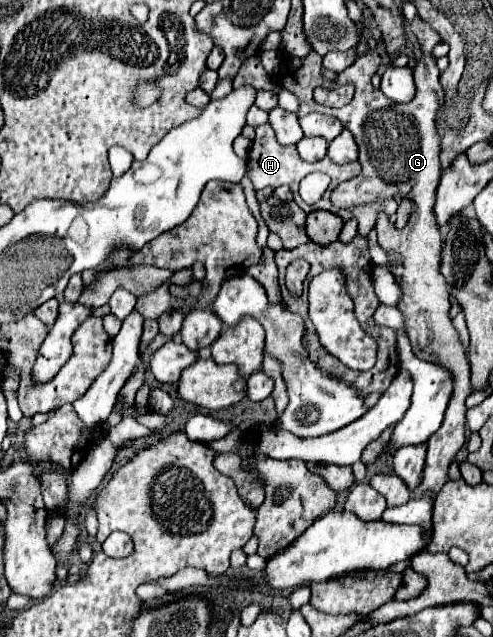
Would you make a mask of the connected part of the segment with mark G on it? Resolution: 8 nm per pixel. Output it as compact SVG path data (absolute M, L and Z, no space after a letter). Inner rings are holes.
M420 16L410 22L414 36L420 42L422 58L416 66L416 96L408 104L394 104L390 98L386 98L380 90L374 90L370 84L370 78L376 74L380 56L376 52L366 52L364 56L358 56L356 62L338 74L334 82L326 82L322 78L322 58L316 52L310 52L304 60L284 60L284 74L280 74L280 80L284 76L284 86L294 92L300 100L298 116L306 116L310 112L322 112L328 116L338 118L344 128L348 128L354 134L354 140L360 150L358 162L362 164L362 172L348 180L338 184L332 190L332 204L336 208L356 208L360 204L372 204L380 202L384 198L410 198L412 200L412 220L406 224L404 230L396 230L390 224L390 216L386 212L378 212L376 216L376 232L380 246L390 252L392 256L392 274L398 286L402 288L402 298L398 302L398 310L404 314L404 328L412 342L412 352L428 360L432 364L438 364L446 368L452 374L454 390L444 414L444 422L440 430L428 440L428 454L426 454L426 472L424 480L414 492L414 496L422 496L422 492L432 490L434 494L448 482L448 466L454 460L456 452L462 448L466 436L466 398L472 392L470 384L470 362L466 358L466 350L462 348L462 342L458 338L458 332L452 324L452 318L448 314L450 310L450 292L444 276L438 272L438 256L442 250L442 234L436 226L434 216L434 202L436 202L436 188L440 182L440 136L436 126L436 112L444 104L444 90L440 86L440 70L436 66L436 58L432 56L432 48L442 42L440 34L430 28L428 22L424 22ZM352 82L356 86L356 94L348 106L342 108L328 108L314 102L312 92L316 86L334 88L340 84Z

